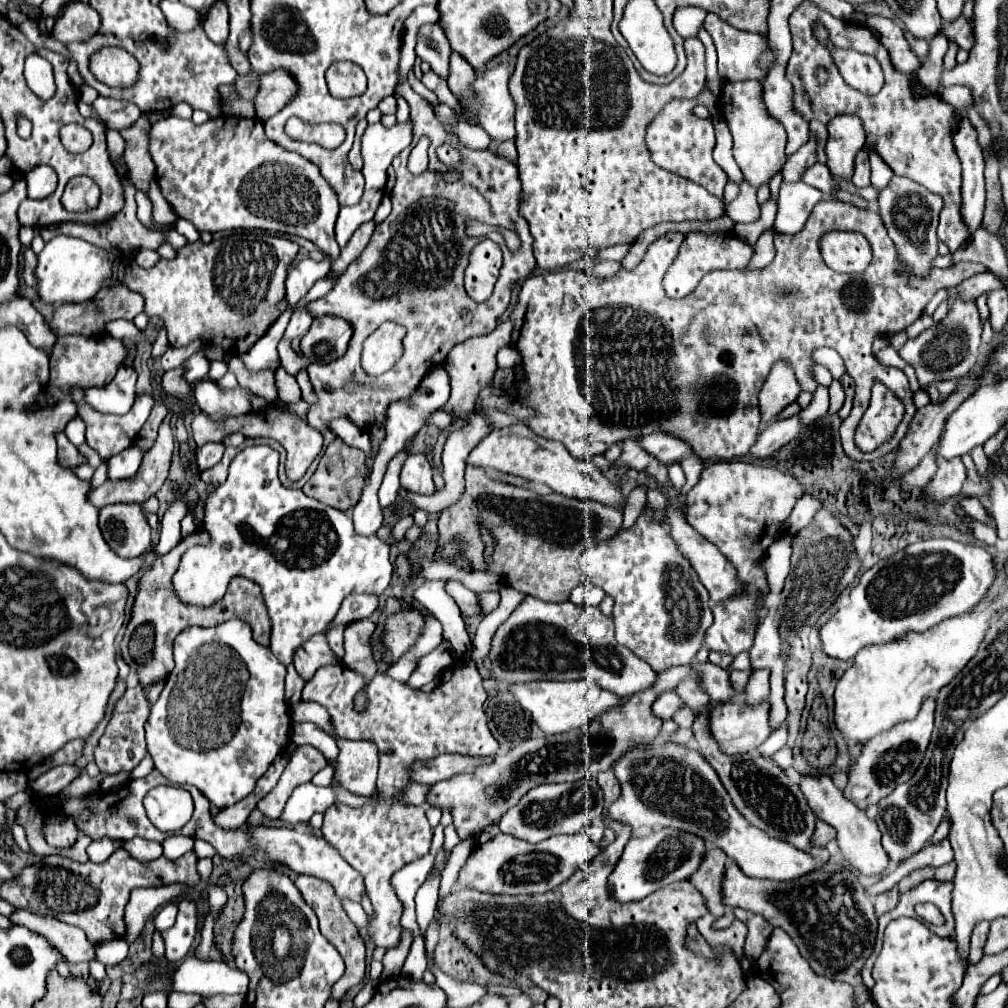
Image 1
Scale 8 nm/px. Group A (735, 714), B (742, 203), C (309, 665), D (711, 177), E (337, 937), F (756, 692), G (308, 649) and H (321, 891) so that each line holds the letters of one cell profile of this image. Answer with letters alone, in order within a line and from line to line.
A
B
C G
D
E H
F

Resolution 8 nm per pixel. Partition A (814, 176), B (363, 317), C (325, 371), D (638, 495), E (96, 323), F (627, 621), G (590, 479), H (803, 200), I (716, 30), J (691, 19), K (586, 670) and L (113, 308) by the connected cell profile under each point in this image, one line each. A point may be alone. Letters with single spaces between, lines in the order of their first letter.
A
B C
D
E L
F
G
H
I
J
K

